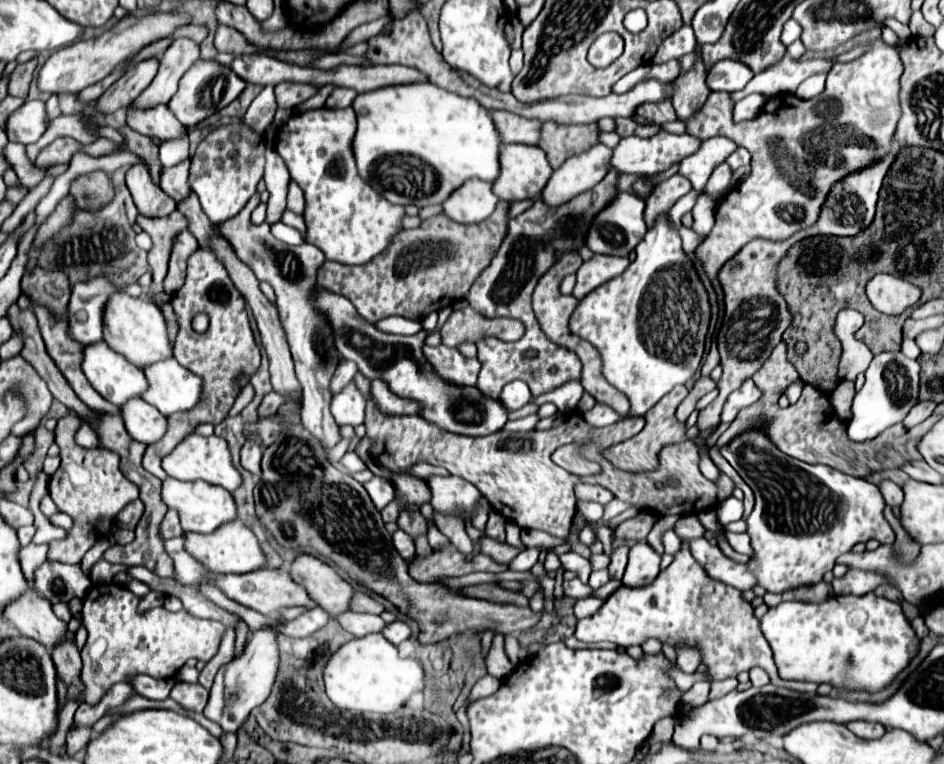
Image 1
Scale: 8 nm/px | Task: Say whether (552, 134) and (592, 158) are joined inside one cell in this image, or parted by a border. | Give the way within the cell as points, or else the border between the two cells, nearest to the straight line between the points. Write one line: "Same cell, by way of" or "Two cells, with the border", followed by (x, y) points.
Two cells, with the border (554, 170), (558, 169), (569, 157), (578, 155), (590, 149), (593, 145), (600, 143)

